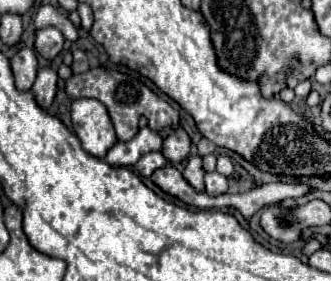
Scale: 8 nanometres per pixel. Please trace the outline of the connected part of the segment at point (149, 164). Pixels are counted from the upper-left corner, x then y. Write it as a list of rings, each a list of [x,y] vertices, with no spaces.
[[[151,151],[147,155],[143,155],[137,163],[135,163],[135,171],[143,177],[151,177],[151,173],[159,167],[165,167],[167,165],[167,159],[163,157],[163,153],[159,151]]]

